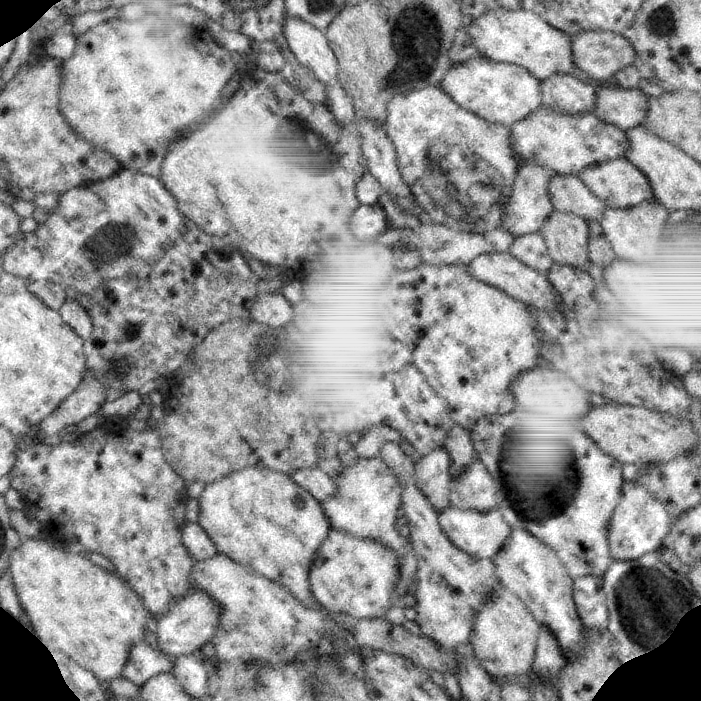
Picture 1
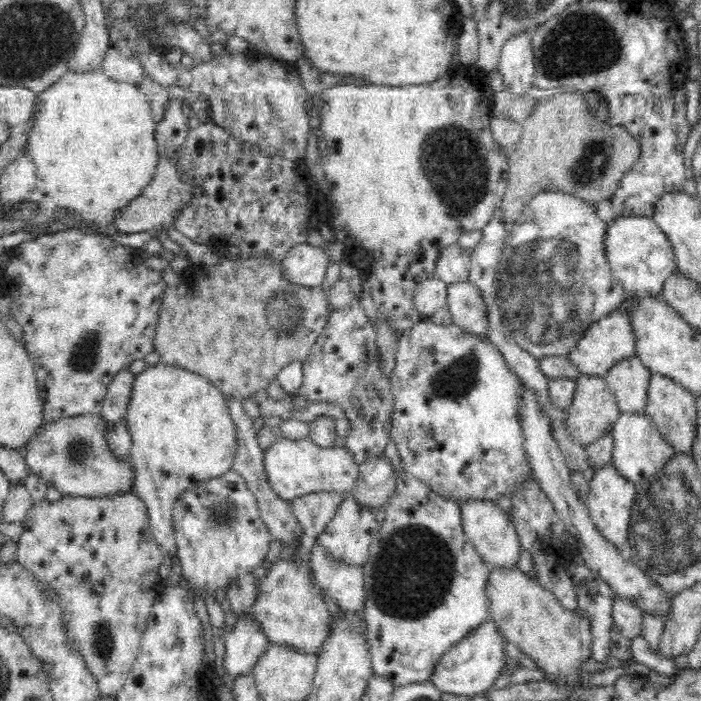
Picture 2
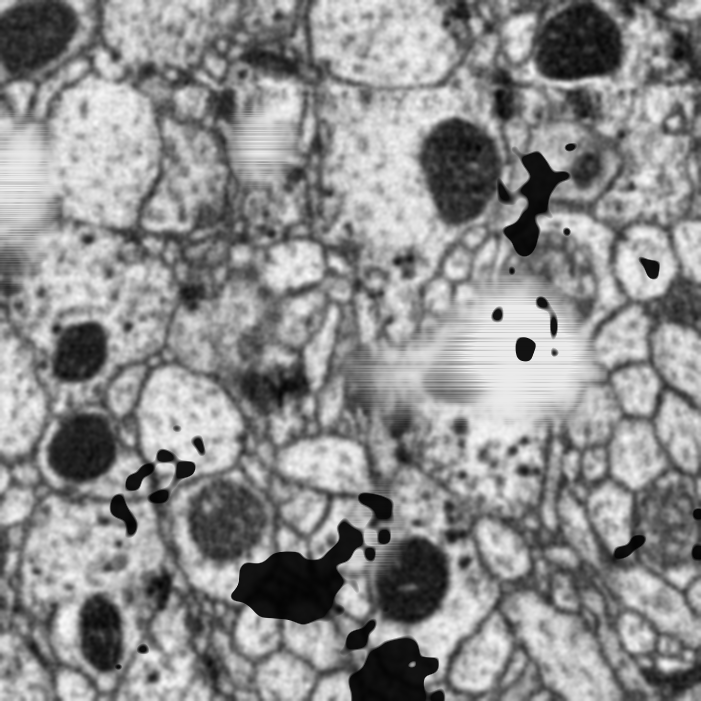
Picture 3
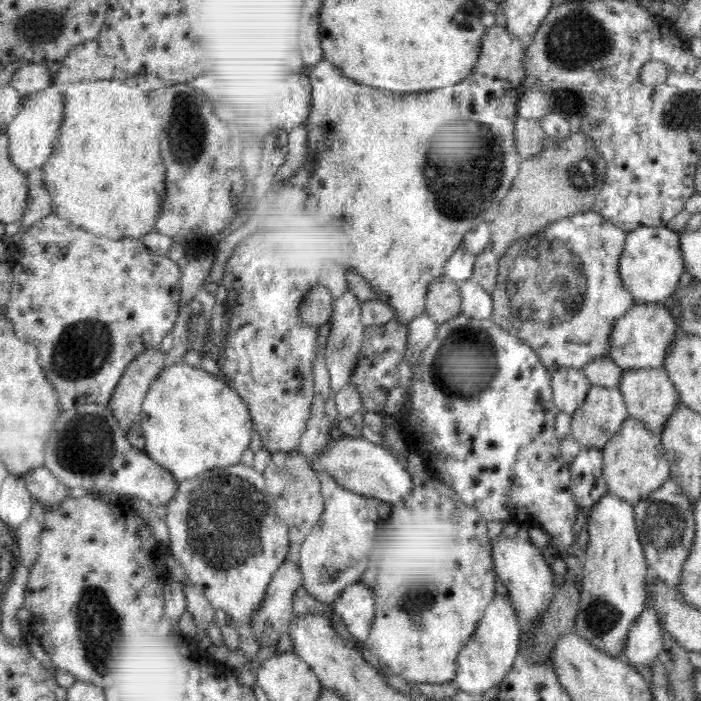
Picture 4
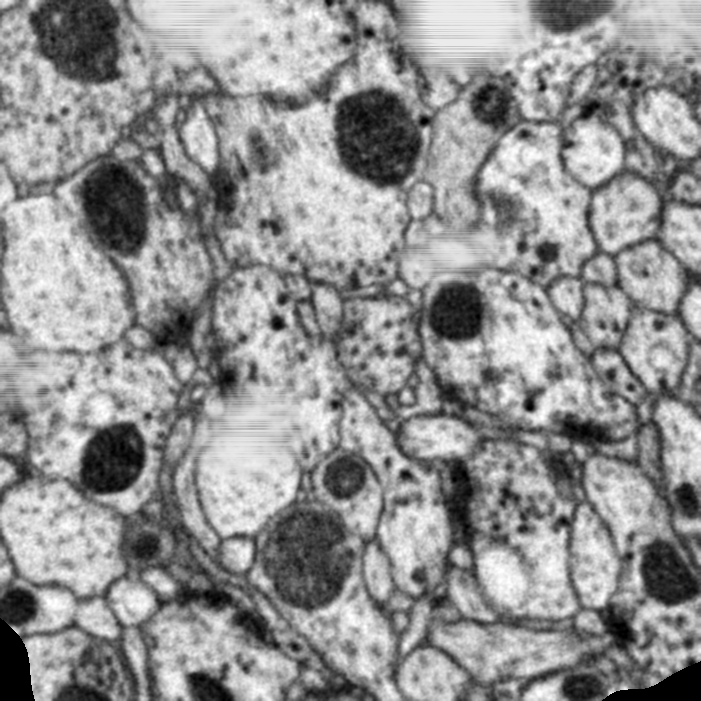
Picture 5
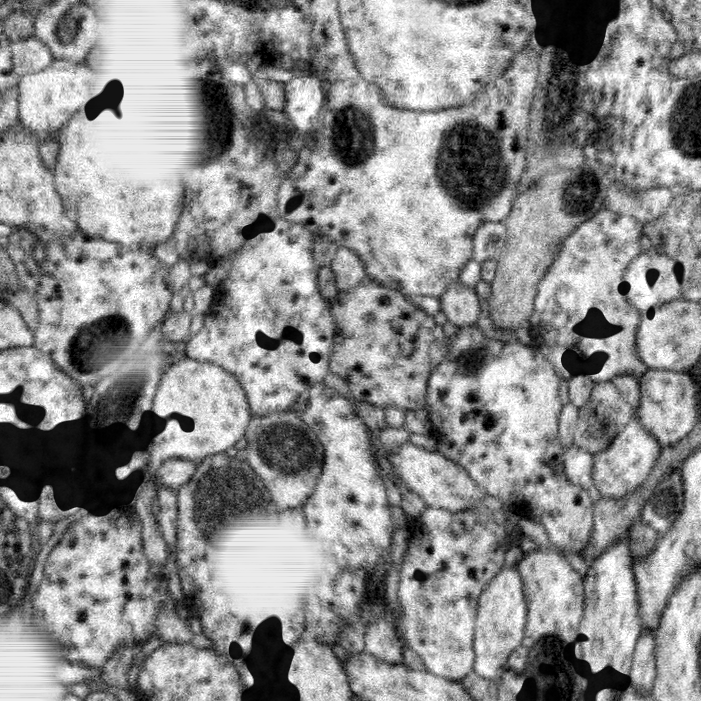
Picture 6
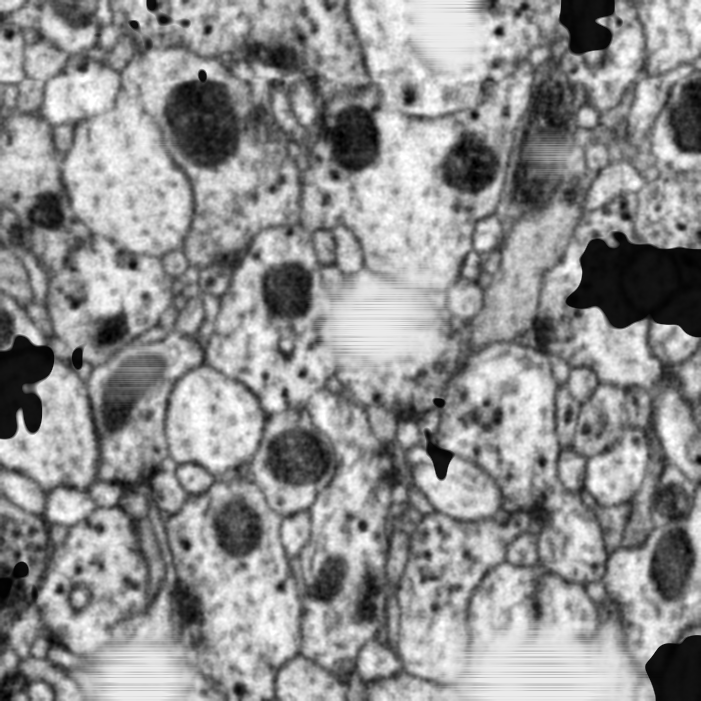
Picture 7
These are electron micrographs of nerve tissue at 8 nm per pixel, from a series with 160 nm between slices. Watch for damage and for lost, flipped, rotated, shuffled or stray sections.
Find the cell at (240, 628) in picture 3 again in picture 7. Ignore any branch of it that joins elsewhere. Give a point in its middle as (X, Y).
(295, 531)

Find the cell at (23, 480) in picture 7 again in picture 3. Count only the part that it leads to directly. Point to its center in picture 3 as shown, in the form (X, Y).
(17, 505)

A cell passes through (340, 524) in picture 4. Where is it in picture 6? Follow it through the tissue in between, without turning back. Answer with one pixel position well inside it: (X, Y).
(349, 522)

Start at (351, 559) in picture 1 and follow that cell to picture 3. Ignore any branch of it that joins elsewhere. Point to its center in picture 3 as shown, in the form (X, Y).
(223, 528)

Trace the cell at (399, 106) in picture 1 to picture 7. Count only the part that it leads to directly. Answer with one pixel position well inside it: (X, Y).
(582, 315)

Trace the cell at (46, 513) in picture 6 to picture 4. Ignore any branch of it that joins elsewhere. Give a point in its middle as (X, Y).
(44, 487)

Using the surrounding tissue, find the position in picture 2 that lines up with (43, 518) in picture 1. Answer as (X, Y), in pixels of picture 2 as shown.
(7, 281)

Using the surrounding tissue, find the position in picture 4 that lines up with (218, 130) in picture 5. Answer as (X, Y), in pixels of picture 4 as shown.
(319, 99)

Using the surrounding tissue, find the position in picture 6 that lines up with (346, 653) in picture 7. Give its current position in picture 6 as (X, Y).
(357, 644)

